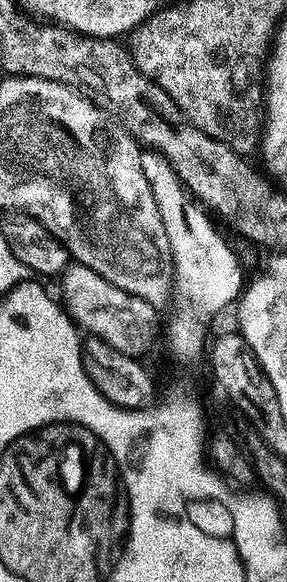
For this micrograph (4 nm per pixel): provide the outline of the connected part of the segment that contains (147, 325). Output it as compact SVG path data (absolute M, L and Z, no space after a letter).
M73 262L60 277L61 292L65 295L63 307L74 324L82 333L97 336L107 346L115 346L119 354L145 358L153 348L157 335L162 335L163 320L159 317L159 309L149 305L143 298L132 296L118 286L112 285L107 278L101 277L95 270Z

